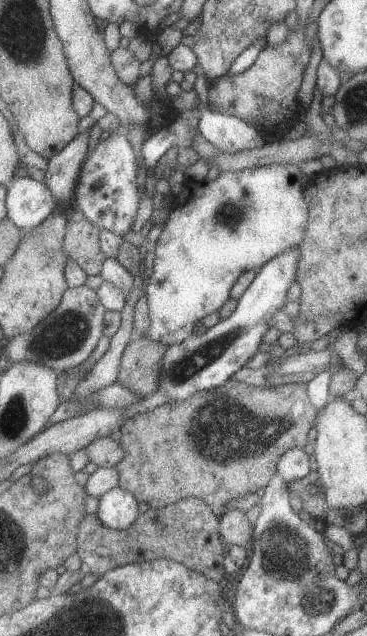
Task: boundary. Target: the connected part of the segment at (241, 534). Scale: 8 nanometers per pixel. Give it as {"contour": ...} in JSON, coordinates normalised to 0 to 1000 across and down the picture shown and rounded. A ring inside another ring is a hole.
{"contour":[[[657,800],[627,802],[597,811],[597,841],[619,860],[629,857],[678,862],[687,825]]]}

